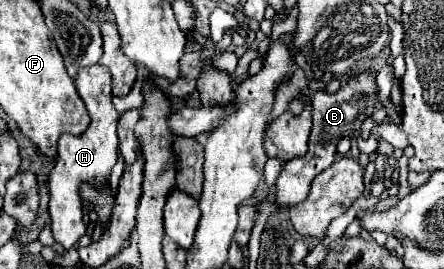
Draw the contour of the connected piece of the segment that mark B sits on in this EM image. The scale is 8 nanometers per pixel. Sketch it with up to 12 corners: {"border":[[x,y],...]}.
{"border":[[376,75],[338,93],[304,91],[314,127],[308,153],[284,165],[278,205],[302,203],[336,159],[342,137],[376,111]]}

